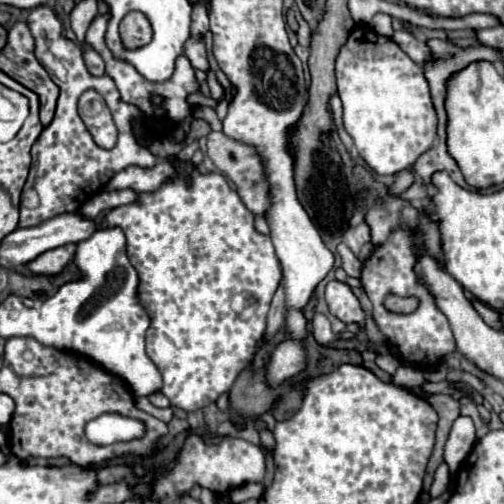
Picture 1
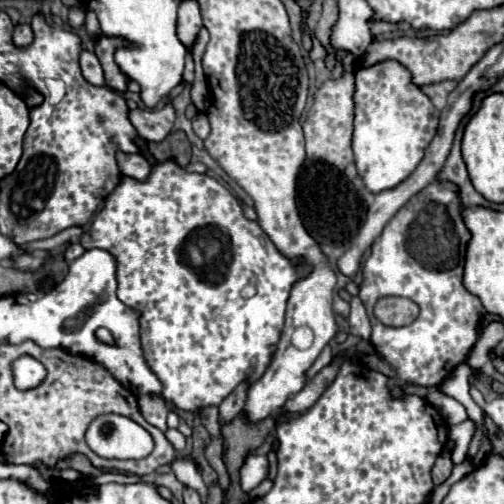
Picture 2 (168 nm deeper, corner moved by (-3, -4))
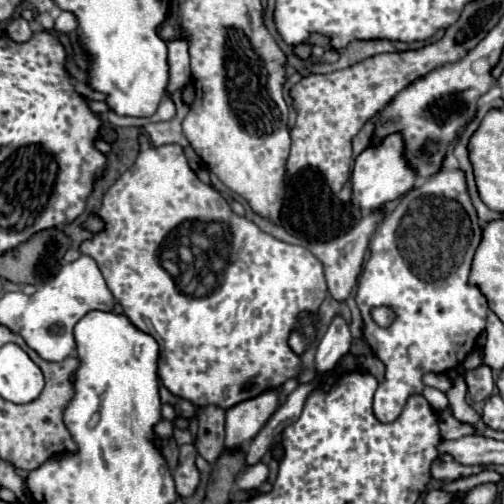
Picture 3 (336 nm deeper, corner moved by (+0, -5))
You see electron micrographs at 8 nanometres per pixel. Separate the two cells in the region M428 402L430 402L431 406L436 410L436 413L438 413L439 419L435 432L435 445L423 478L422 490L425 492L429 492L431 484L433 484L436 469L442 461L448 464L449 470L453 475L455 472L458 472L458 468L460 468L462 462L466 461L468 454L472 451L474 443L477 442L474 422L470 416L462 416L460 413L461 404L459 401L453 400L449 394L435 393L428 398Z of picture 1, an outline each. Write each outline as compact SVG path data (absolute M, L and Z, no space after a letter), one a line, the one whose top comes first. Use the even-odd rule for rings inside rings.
M432 394L428 398L428 402L438 413L439 419L435 432L435 445L423 478L422 490L425 492L429 492L431 484L433 484L436 469L443 461L444 447L449 438L452 423L461 414L461 404L459 401L453 400L449 394Z
M458 415L452 423L449 438L446 441L443 453L443 461L448 464L452 475L458 472L462 462L466 461L477 442L476 429L470 416Z

